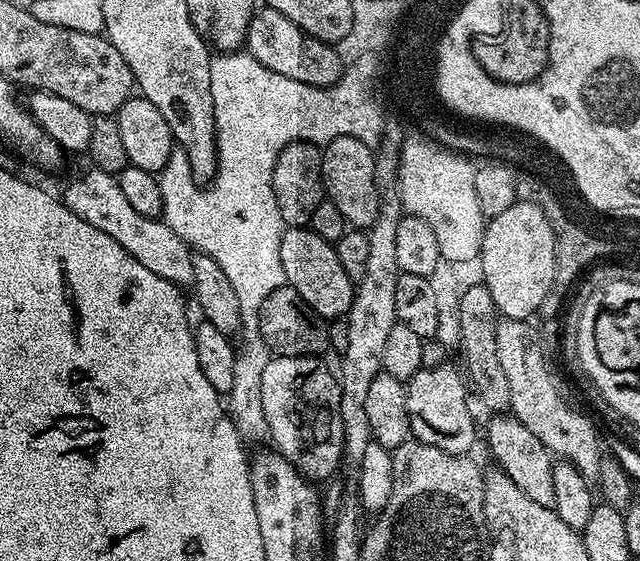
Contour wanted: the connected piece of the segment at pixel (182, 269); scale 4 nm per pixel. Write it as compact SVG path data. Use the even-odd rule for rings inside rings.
M94 168L71 179L65 186L61 199L67 207L79 218L95 226L111 236L127 250L130 259L145 268L153 276L167 278L173 284L180 287L188 287L193 283L192 251L189 245L170 227L167 227L162 219L136 213L128 199L120 190L116 175L99 171Z

